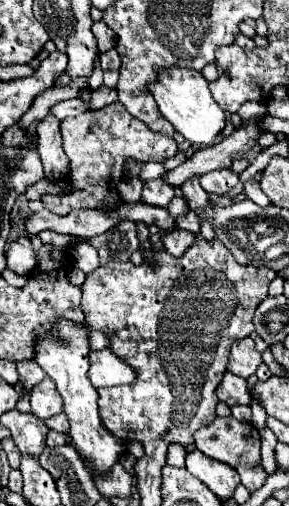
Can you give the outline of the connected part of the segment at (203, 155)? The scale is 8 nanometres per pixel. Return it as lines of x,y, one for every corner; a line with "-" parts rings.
250,118
244,120
240,128
236,128
230,136
222,138
222,142
196,150
192,158
184,160
174,170
168,170
162,180
170,186
182,186
186,180
194,176
202,176
210,170
230,168
236,158
244,158
244,154
258,142
258,136
262,134
260,128
262,118

